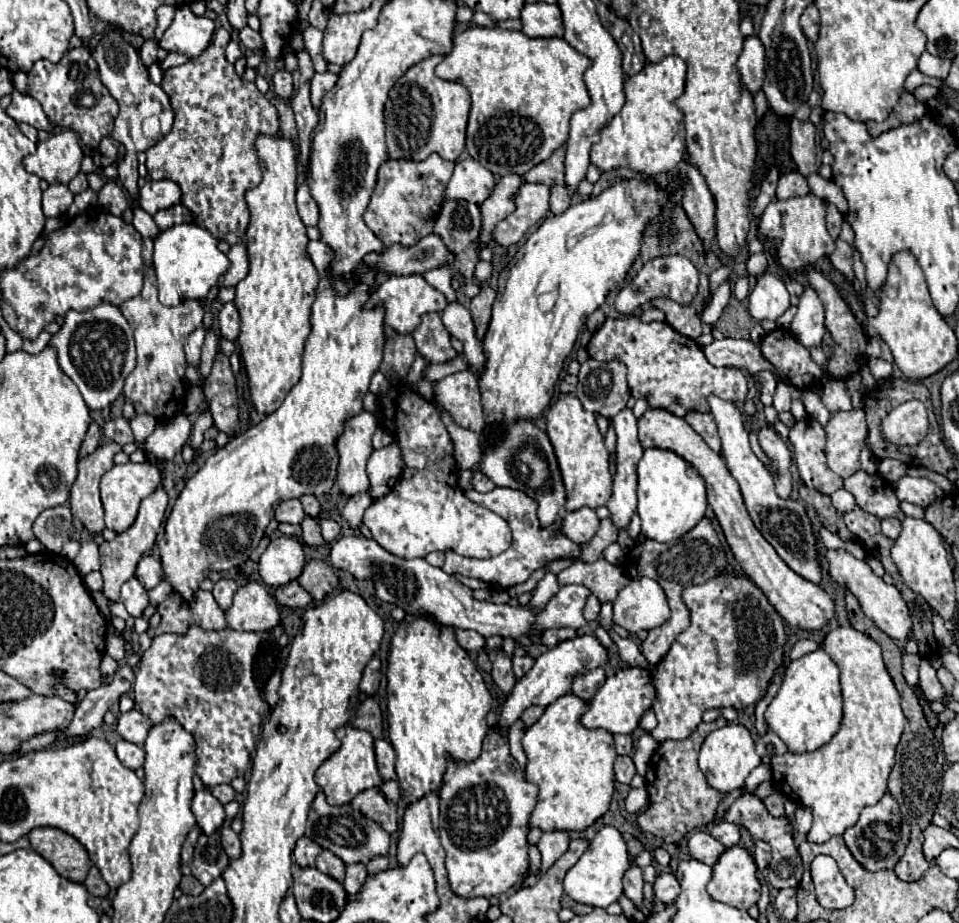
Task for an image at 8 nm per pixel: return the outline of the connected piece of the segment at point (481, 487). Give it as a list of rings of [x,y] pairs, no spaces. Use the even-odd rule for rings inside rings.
[[[478,467],[474,469],[474,479],[472,479],[472,483],[474,483],[474,489],[476,489],[476,491],[480,491],[480,493],[492,491],[492,489],[496,487],[492,481],[488,481],[488,479],[478,471]]]

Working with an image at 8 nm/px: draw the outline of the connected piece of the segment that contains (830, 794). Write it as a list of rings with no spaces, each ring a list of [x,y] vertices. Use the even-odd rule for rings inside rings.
[[[838,627],[826,635],[822,649],[838,663],[844,697],[844,719],[840,731],[830,743],[810,753],[790,753],[772,757],[774,789],[810,807],[814,825],[808,833],[810,843],[826,843],[834,835],[842,835],[858,821],[866,805],[878,803],[888,785],[888,775],[894,767],[894,751],[906,725],[900,707],[900,695],[882,661],[882,649],[864,633],[848,627]]]

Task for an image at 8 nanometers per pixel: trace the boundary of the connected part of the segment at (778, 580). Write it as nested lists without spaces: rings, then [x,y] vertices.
[[[648,409],[642,419],[638,419],[638,433],[640,433],[640,443],[644,449],[658,447],[658,449],[668,449],[674,451],[676,455],[682,455],[706,481],[706,491],[708,491],[708,505],[714,509],[714,515],[726,535],[726,541],[740,563],[740,567],[746,571],[746,575],[766,593],[768,601],[776,607],[776,611],[782,615],[782,619],[790,627],[798,629],[808,629],[816,631],[828,625],[828,621],[834,617],[834,601],[832,597],[820,587],[804,577],[796,575],[774,551],[774,547],[760,535],[760,531],[754,527],[736,479],[730,475],[724,459],[714,453],[704,439],[680,417],[664,411],[664,409]]]

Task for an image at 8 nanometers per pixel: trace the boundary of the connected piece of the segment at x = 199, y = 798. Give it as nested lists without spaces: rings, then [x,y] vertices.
[[[202,789],[194,793],[192,799],[192,813],[196,815],[196,823],[200,825],[200,829],[210,835],[214,831],[218,831],[226,819],[224,815],[224,807],[218,799],[212,797],[210,789]]]

